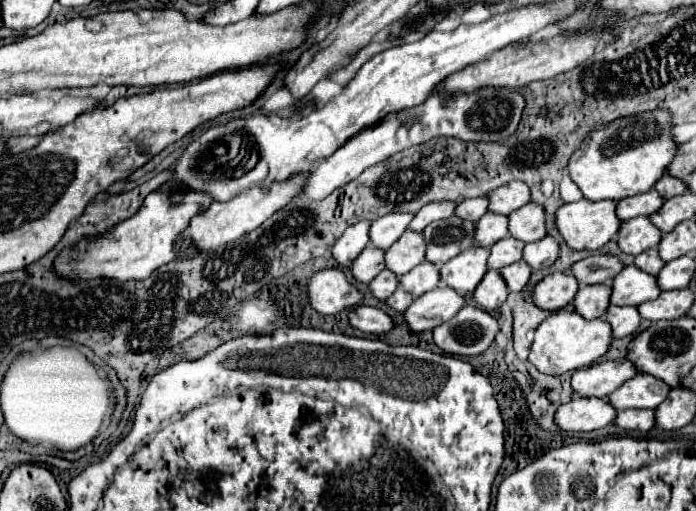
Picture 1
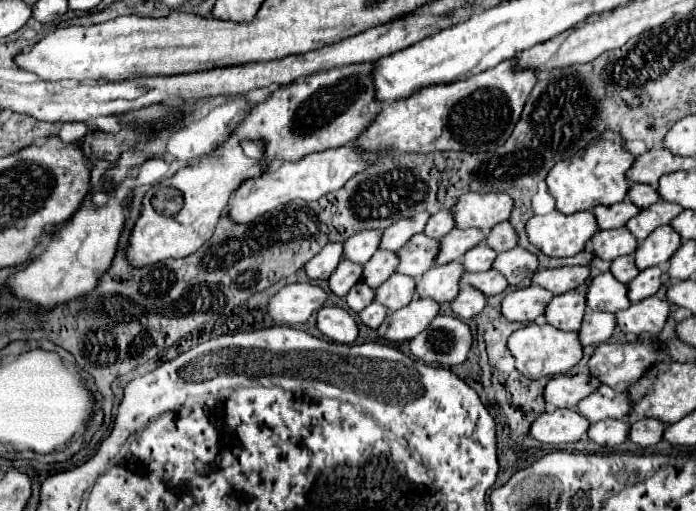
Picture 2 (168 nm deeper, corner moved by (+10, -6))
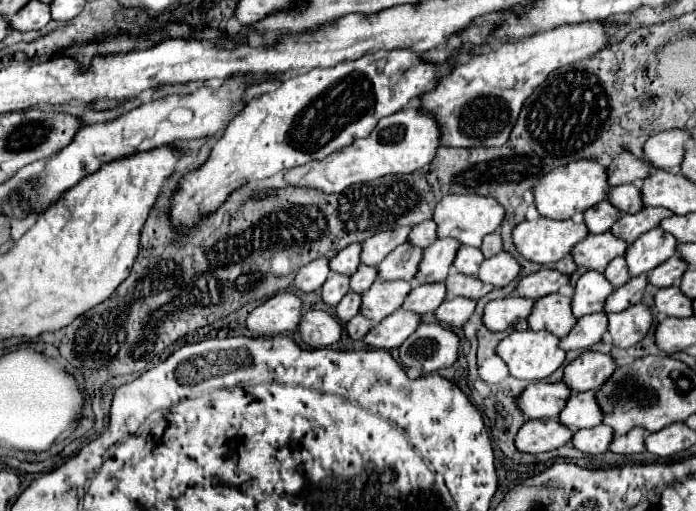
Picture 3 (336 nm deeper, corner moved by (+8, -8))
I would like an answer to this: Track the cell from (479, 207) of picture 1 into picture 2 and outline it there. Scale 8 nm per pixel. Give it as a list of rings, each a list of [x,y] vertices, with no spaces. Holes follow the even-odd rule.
[[[444,209],[444,211],[438,211],[436,215],[432,215],[424,227],[424,235],[428,237],[434,237],[434,239],[440,239],[444,237],[448,231],[454,229],[454,223],[452,223],[452,211],[450,209]]]

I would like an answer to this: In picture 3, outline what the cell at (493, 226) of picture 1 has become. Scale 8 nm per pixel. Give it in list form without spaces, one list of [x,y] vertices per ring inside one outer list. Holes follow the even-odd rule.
[[[436,239],[430,247],[424,249],[424,257],[420,263],[420,269],[416,273],[416,279],[420,283],[434,283],[444,281],[448,277],[448,267],[454,263],[454,253],[458,253],[460,245],[458,241],[450,239]]]

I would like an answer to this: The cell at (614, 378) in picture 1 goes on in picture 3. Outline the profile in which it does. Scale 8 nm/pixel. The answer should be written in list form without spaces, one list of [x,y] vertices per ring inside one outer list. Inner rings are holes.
[[[530,383],[526,391],[518,397],[518,407],[528,419],[544,419],[558,417],[562,405],[566,405],[566,397],[570,397],[570,387],[560,383]]]

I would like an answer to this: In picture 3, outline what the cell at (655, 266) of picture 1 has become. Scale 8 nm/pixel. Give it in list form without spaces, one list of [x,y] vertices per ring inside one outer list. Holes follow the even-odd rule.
[[[616,257],[608,263],[606,271],[604,271],[606,279],[614,285],[614,289],[622,287],[628,279],[630,279],[630,273],[628,273],[628,265],[626,265],[626,259],[624,257]]]

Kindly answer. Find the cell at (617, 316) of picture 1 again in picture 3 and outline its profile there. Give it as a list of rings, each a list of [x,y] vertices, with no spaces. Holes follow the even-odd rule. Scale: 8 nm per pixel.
[[[594,313],[594,315],[580,317],[574,329],[560,341],[560,347],[564,351],[586,351],[592,345],[600,343],[606,331],[608,331],[606,313]]]

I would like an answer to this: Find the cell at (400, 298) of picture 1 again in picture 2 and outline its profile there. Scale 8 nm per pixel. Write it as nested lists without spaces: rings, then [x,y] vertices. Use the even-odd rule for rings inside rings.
[[[374,301],[372,305],[364,307],[358,315],[360,315],[360,319],[362,319],[364,325],[368,325],[370,329],[378,329],[380,323],[384,321],[384,317],[386,317],[386,307],[380,307],[380,303]]]

